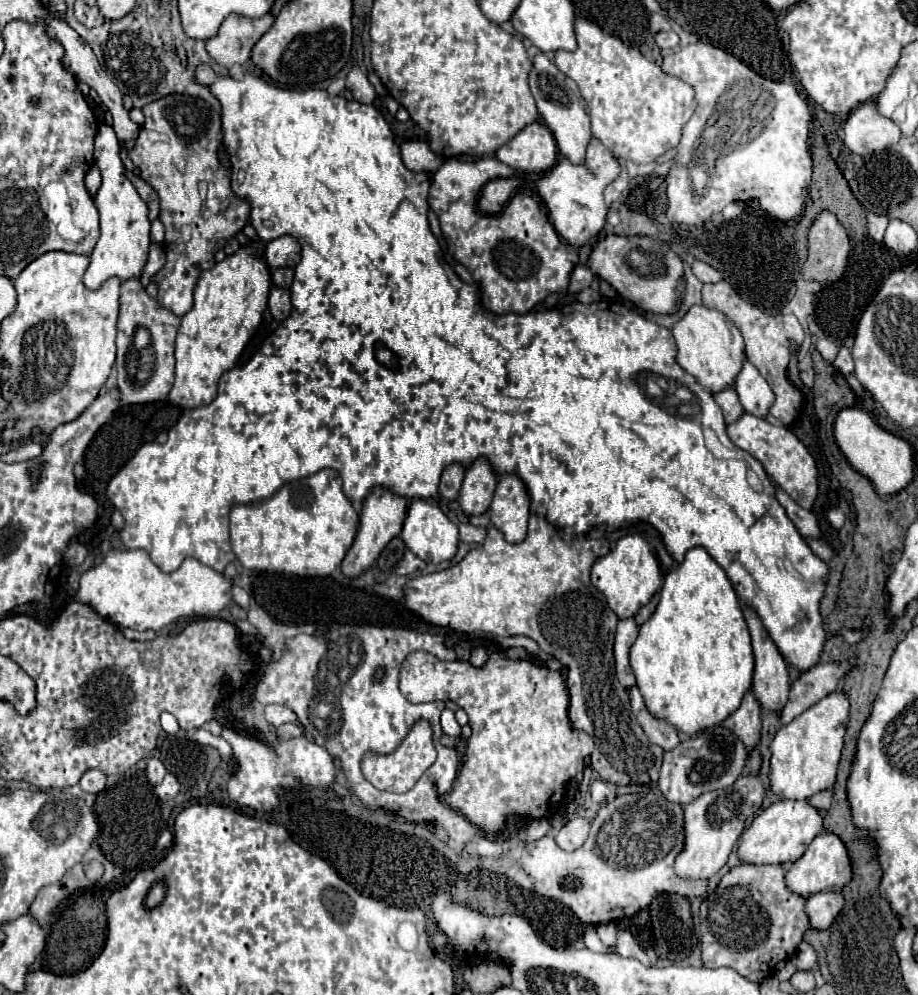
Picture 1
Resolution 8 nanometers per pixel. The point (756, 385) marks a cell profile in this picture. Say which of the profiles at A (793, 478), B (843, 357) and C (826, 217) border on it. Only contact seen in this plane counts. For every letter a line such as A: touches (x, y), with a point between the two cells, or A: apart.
A: touches (755, 415)
B: apart
C: apart

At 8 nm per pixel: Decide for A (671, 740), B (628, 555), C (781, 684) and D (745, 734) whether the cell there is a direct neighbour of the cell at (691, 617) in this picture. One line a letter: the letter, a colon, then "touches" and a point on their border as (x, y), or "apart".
A: touches (655, 715)
B: touches (662, 582)
C: touches (751, 645)
D: touches (737, 707)

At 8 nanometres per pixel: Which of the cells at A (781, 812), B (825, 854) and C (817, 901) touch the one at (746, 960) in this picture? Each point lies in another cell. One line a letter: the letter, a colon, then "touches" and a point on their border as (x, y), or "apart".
A: touches (765, 864)
B: touches (789, 887)
C: touches (806, 913)

